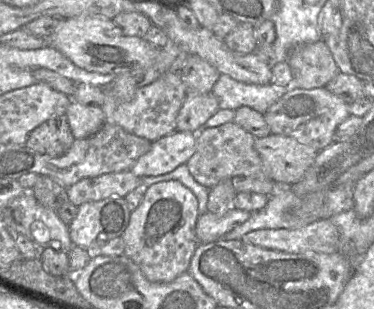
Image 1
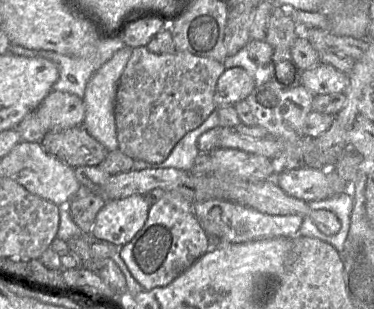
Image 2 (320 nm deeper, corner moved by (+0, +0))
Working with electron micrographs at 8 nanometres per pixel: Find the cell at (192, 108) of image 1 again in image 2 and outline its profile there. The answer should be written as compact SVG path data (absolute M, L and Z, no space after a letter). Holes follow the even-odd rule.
M243 68L226 69L216 85L214 102L217 108L246 100L257 84L258 80Z

